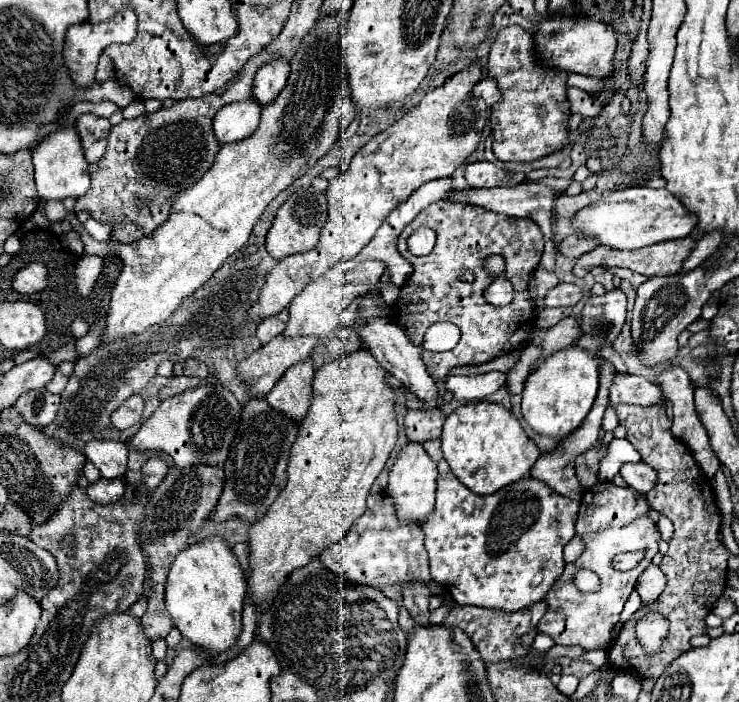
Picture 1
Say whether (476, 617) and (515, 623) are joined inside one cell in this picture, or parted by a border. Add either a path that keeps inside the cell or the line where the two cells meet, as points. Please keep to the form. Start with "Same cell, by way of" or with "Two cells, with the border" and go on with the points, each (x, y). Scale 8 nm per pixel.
Same cell, by way of (486, 617), (498, 622)

